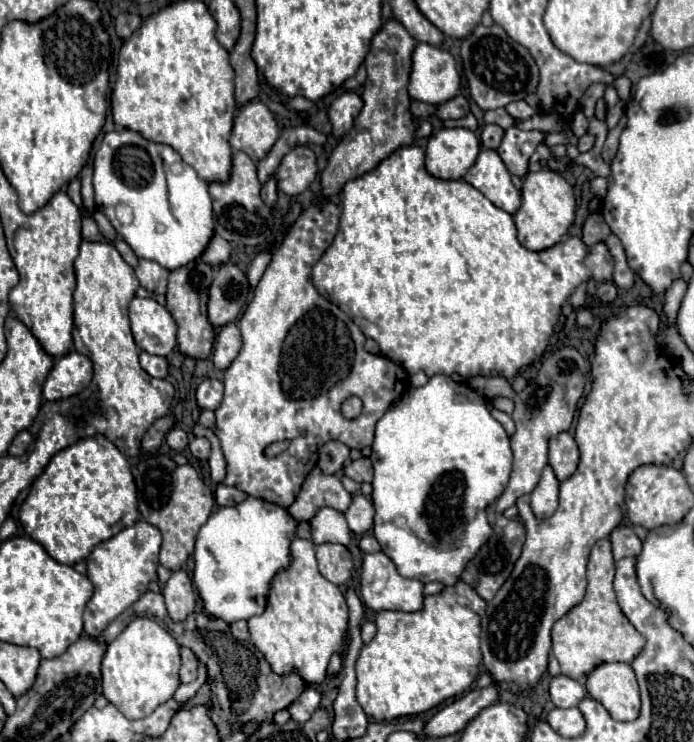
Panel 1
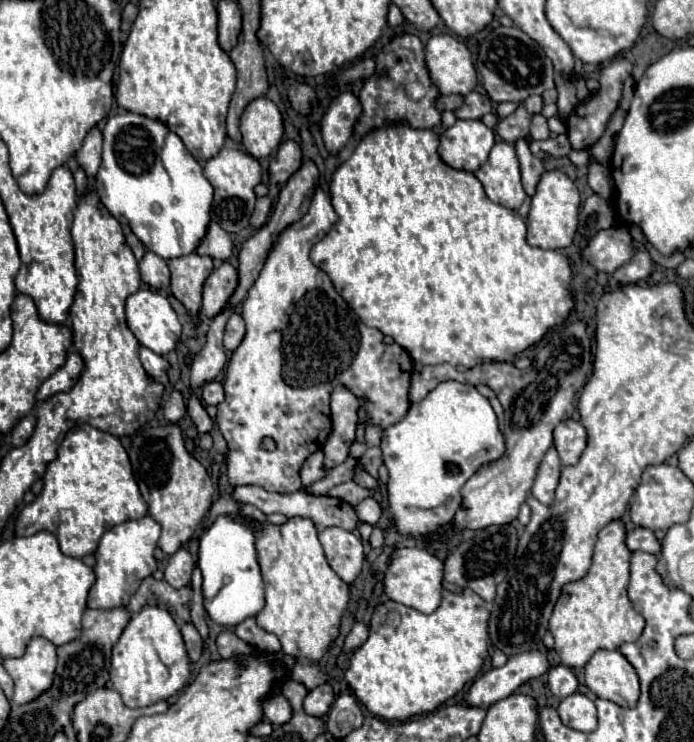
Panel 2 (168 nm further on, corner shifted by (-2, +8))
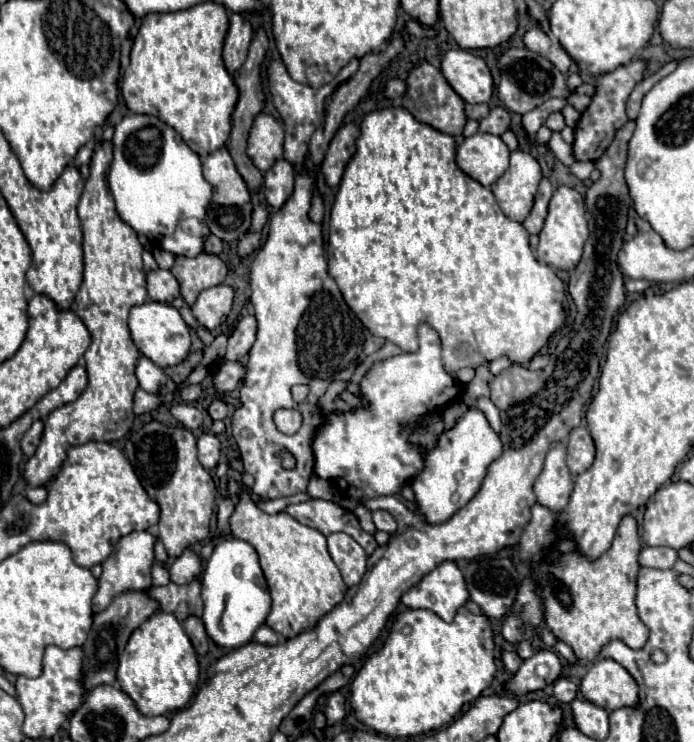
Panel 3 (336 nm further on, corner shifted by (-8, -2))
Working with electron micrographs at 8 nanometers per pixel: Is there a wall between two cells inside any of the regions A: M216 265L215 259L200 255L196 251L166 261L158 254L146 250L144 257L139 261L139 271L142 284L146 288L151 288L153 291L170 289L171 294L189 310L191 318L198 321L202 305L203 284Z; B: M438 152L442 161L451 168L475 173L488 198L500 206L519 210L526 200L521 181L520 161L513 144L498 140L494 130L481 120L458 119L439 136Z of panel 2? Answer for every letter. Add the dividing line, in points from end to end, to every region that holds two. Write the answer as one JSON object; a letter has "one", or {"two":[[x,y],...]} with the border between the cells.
{"A":{"two":[[167,261],[166,264],[170,272],[169,288]]},"B":{"two":[[498,140],[491,147],[487,159],[475,173]]}}

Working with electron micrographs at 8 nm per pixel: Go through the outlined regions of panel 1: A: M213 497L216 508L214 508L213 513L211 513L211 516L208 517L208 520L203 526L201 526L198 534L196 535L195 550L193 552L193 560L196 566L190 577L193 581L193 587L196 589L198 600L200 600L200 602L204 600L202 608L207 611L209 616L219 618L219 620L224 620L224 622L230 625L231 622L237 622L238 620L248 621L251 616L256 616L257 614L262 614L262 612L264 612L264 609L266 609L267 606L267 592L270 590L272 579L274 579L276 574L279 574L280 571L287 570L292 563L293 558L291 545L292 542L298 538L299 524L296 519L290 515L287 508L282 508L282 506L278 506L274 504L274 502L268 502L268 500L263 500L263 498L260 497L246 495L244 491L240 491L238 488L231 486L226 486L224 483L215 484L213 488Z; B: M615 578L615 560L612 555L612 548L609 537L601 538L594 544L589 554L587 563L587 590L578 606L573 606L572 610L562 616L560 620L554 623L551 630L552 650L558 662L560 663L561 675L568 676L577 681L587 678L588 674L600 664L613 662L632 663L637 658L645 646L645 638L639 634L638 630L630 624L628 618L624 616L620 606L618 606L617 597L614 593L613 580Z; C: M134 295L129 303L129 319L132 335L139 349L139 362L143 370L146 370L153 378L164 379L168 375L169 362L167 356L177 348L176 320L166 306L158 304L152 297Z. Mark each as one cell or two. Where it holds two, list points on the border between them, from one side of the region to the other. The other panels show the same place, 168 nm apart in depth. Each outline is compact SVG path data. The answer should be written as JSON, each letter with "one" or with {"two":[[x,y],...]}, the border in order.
{"A":{"two":[[247,495],[232,505],[216,507]]},"B":"one","C":{"two":[[139,351],[143,350],[166,357]]}}

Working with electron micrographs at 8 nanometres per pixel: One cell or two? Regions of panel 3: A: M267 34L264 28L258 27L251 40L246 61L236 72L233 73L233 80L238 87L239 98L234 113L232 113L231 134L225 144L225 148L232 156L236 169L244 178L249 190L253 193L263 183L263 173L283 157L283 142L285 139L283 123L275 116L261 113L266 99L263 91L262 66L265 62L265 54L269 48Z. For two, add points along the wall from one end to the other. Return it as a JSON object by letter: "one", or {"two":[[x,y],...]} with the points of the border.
{"A":{"two":[[260,112],[250,126],[246,141],[246,153],[253,165],[262,173]]}}

